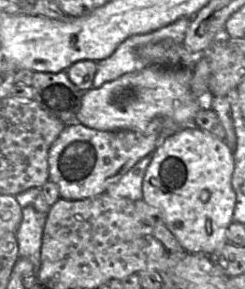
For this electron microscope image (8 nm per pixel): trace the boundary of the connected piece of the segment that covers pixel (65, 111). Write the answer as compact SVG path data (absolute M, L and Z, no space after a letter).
M35 71L32 87L33 100L48 114L65 124L80 123L76 121L76 114L85 91L70 81L66 71L57 73Z

